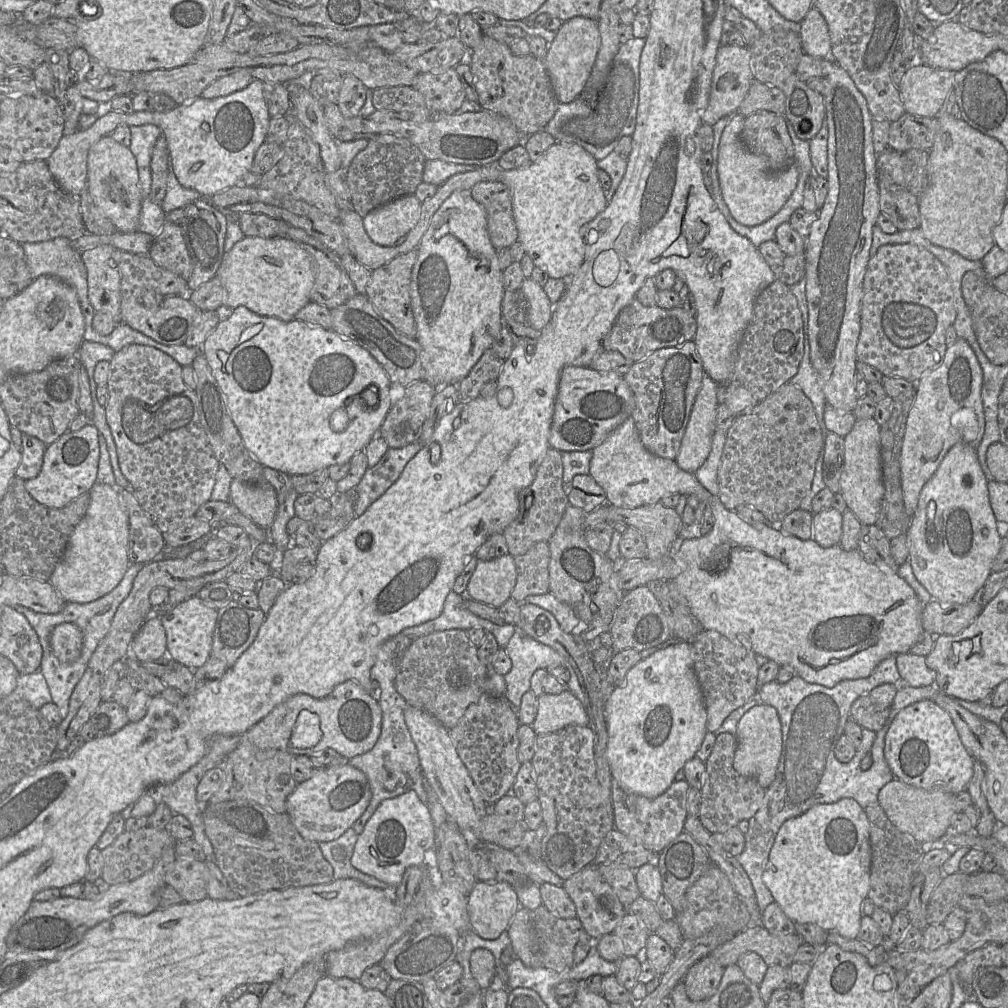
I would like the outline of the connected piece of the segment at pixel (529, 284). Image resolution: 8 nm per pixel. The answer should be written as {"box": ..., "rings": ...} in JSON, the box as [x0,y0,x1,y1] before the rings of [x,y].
{"box":[520,277,554,330],"rings":[[[531,277],[523,280],[520,291],[528,301],[527,324],[536,330],[542,330],[551,319],[554,304],[543,287]]]}

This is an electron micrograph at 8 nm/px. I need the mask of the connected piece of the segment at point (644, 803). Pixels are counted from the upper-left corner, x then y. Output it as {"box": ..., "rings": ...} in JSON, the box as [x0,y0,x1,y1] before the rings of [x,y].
{"box":[611,778,690,854],"rings":[[[612,778],[611,801],[614,813],[614,827],[624,835],[643,845],[654,854],[659,854],[672,840],[684,831],[687,818],[686,802],[690,786],[683,781],[674,781],[671,786],[656,798],[625,792]]]}

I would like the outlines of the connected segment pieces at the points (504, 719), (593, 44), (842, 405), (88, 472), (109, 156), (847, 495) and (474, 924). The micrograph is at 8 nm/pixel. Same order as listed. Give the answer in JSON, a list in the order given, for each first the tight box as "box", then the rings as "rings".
[{"box":[449,693,521,805],"rings":[[[484,693],[477,702],[472,703],[467,708],[458,723],[449,730],[450,738],[458,756],[467,768],[482,798],[489,805],[495,804],[501,797],[510,793],[515,782],[516,775],[521,766],[517,758],[519,746],[517,730],[519,726],[520,723],[515,708],[510,706],[504,697]]]},{"box":[544,16,600,104],"rings":[[[576,16],[562,22],[544,59],[553,91],[559,103],[568,104],[583,94],[599,48],[600,34],[596,19]]]},{"box":[806,63,880,413],"rings":[[[837,63],[824,79],[828,193],[806,238],[808,336],[811,363],[826,403],[840,412],[853,413],[858,401],[855,387],[856,347],[861,329],[863,280],[870,258],[872,230],[880,215],[877,155],[872,139],[873,117],[865,97]]]},{"box":[25,423,99,508],"rings":[[[88,423],[77,431],[67,431],[47,445],[39,474],[25,480],[25,488],[40,504],[49,508],[63,508],[80,495],[89,492],[97,478],[99,462],[99,432]]]},{"box":[87,135,142,233],"rings":[[[110,135],[103,136],[88,152],[87,190],[95,205],[121,233],[137,232],[142,208],[137,163],[130,149],[116,142]]]},{"box":[839,418,885,526],"rings":[[[874,418],[857,419],[852,430],[844,437],[844,464],[839,492],[842,494],[847,508],[853,512],[862,526],[876,523],[885,494],[880,449],[880,425]]]},{"box":[468,881,518,940],"rings":[[[477,881],[468,895],[469,926],[486,940],[497,939],[518,909],[516,891],[507,882],[488,884]]]}]

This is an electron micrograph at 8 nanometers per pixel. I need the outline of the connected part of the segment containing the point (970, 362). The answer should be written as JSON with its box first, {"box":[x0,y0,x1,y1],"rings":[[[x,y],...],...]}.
{"box":[900,338,985,517],"rings":[[[962,338],[947,346],[943,362],[924,374],[916,383],[916,398],[909,412],[900,454],[901,487],[906,513],[912,517],[920,492],[933,476],[943,458],[957,442],[963,441],[977,449],[984,435],[985,418],[982,401],[983,372],[971,346]]]}

